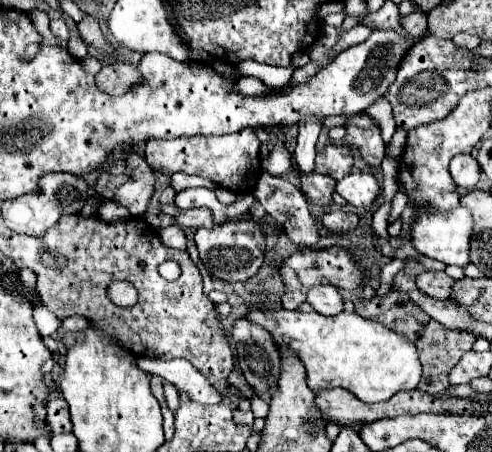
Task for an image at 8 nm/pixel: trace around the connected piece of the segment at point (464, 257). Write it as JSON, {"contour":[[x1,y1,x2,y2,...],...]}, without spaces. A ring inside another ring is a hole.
{"contour":[[457,207,447,213,437,213,437,211,421,211,417,215,417,221,411,231,413,245,415,249,431,259,443,261,445,265,459,265,465,267,469,259,469,247,471,247,471,237,473,237,473,213,465,207]]}

